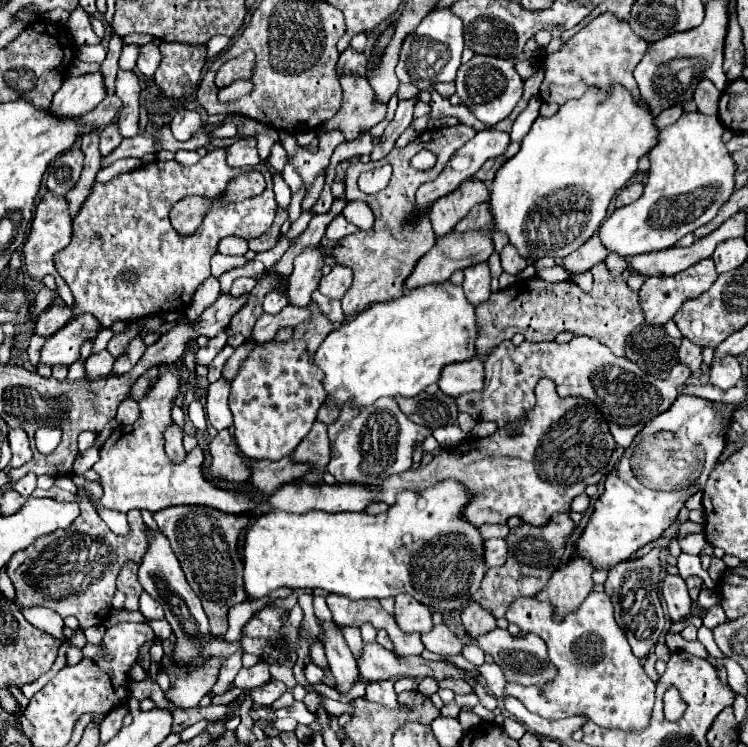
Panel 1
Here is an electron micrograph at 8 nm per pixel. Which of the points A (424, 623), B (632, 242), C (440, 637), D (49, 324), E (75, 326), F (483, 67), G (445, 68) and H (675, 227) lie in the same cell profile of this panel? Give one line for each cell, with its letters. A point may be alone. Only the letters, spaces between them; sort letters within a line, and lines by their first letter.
A
B H
C
D
E
F
G

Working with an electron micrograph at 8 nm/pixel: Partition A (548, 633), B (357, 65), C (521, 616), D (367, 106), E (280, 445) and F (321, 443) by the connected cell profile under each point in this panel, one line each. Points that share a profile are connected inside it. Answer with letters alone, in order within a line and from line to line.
A C
B
D
E
F

